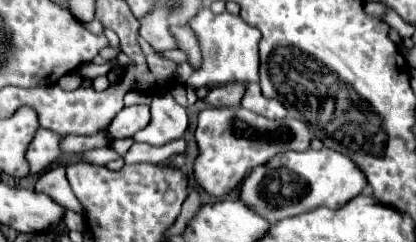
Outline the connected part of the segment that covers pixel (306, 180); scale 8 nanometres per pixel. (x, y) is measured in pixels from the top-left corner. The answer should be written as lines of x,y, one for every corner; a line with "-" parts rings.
323,148
305,152
281,152
265,164
253,168
239,186
239,200
257,212
269,224
277,224
283,218
293,218
319,206
341,208
365,188
365,176
345,154

